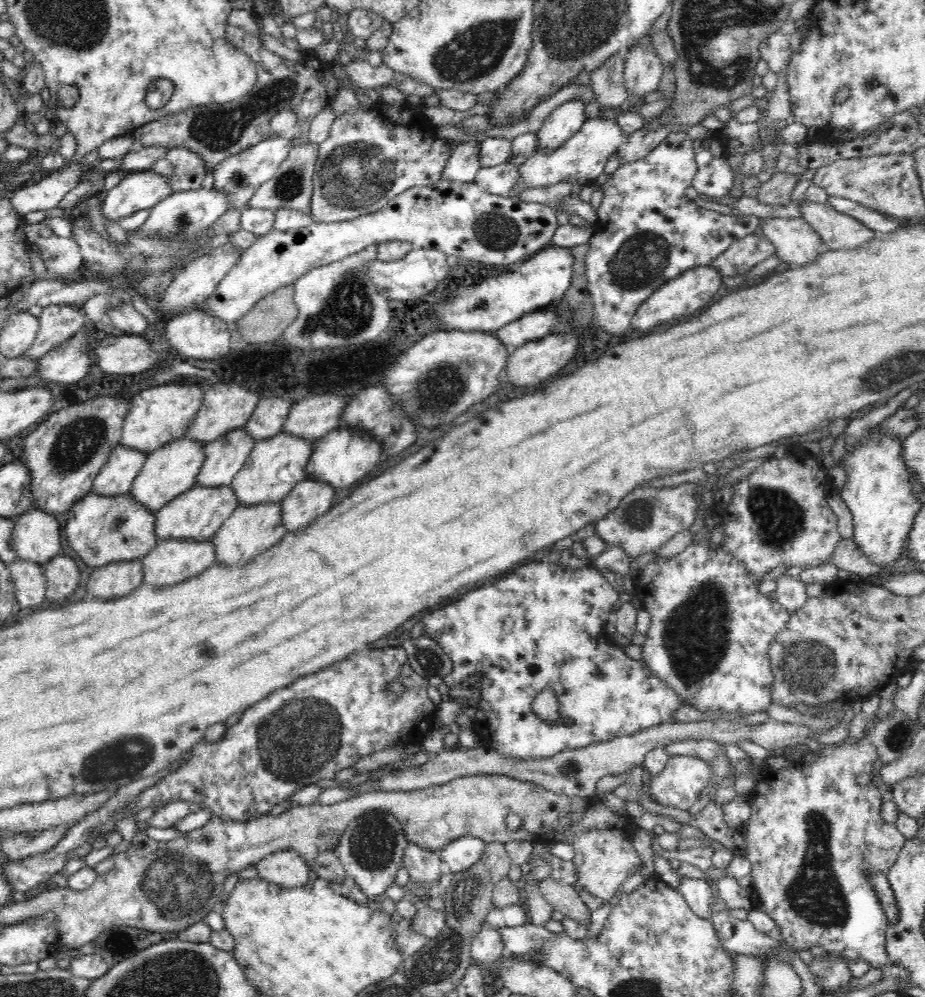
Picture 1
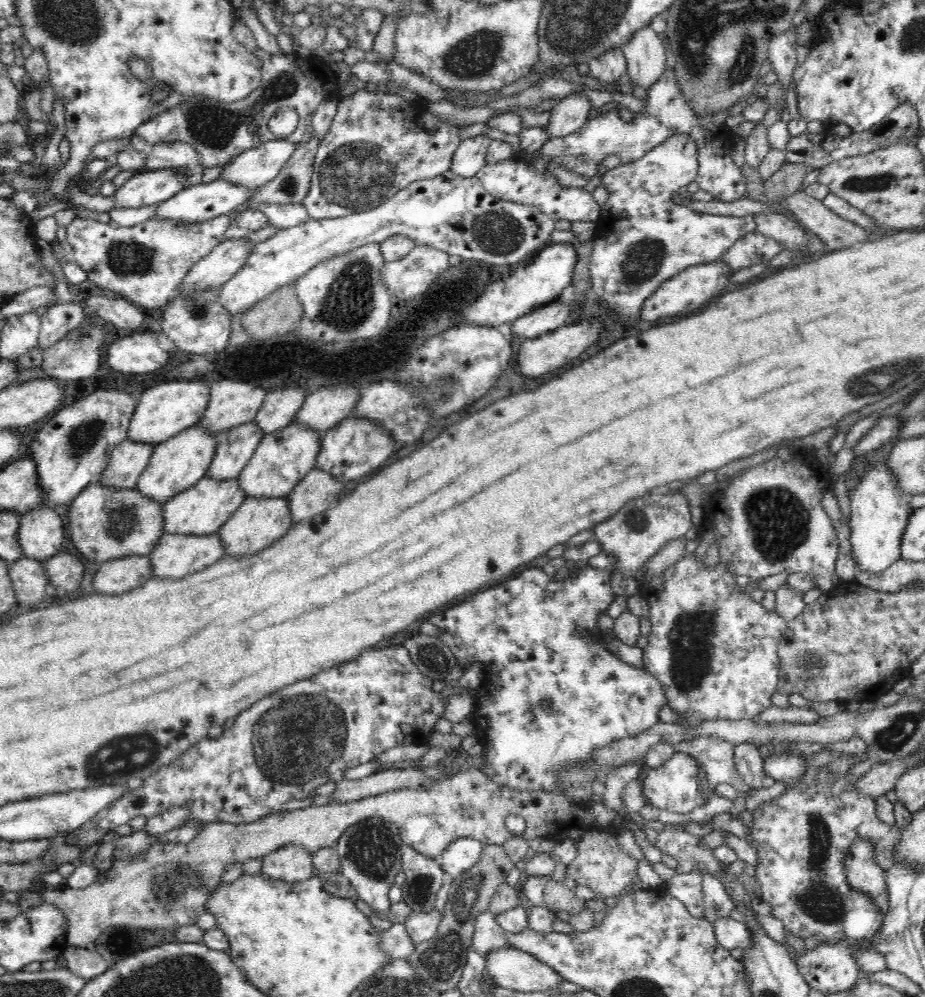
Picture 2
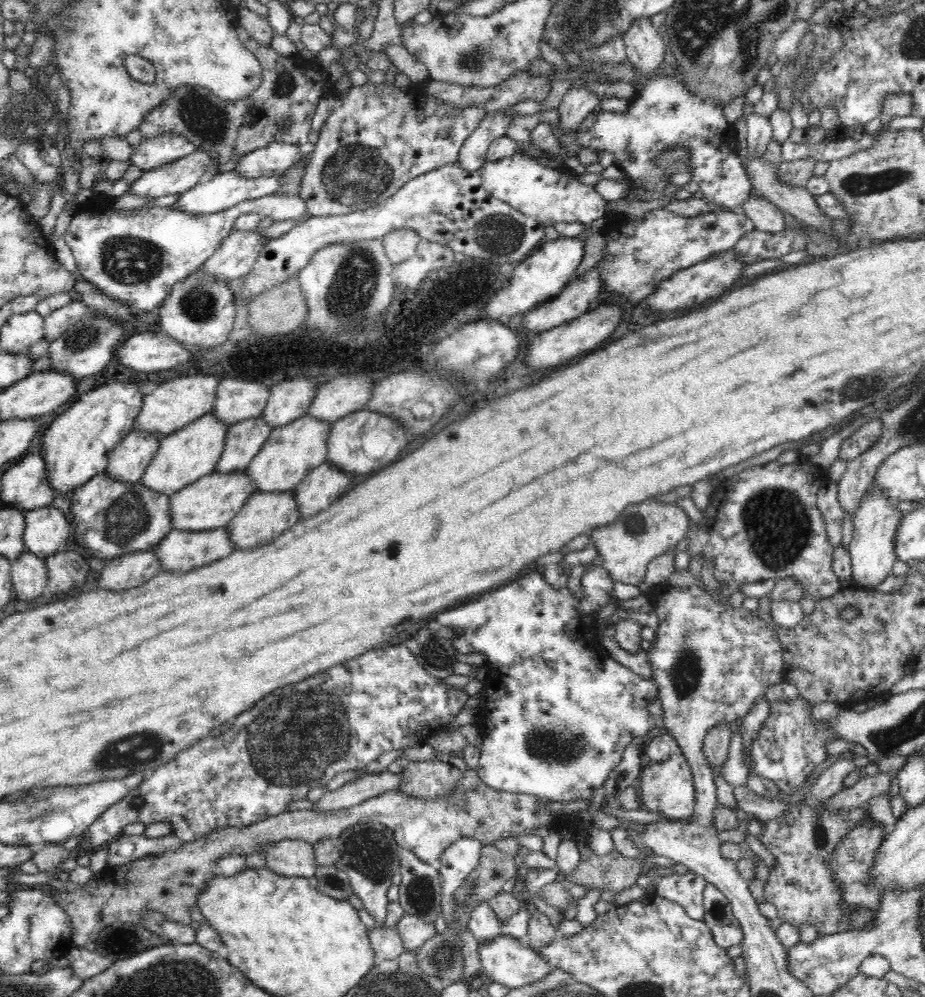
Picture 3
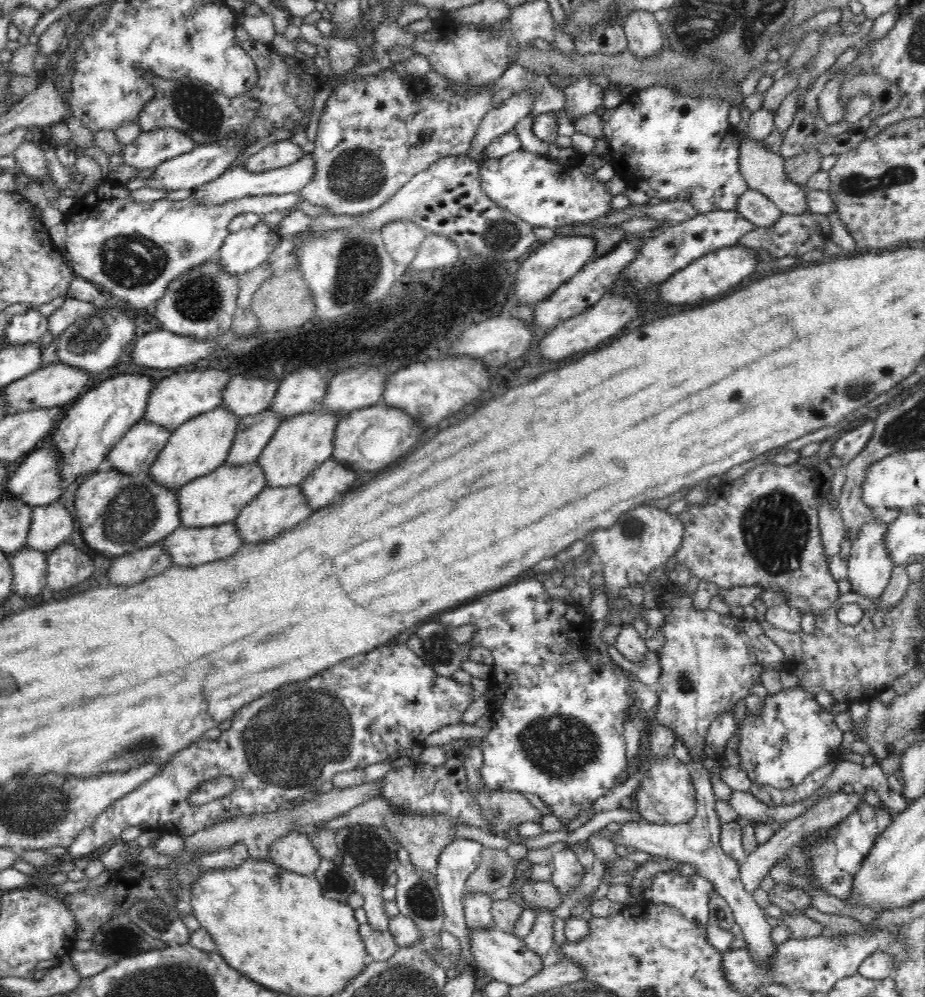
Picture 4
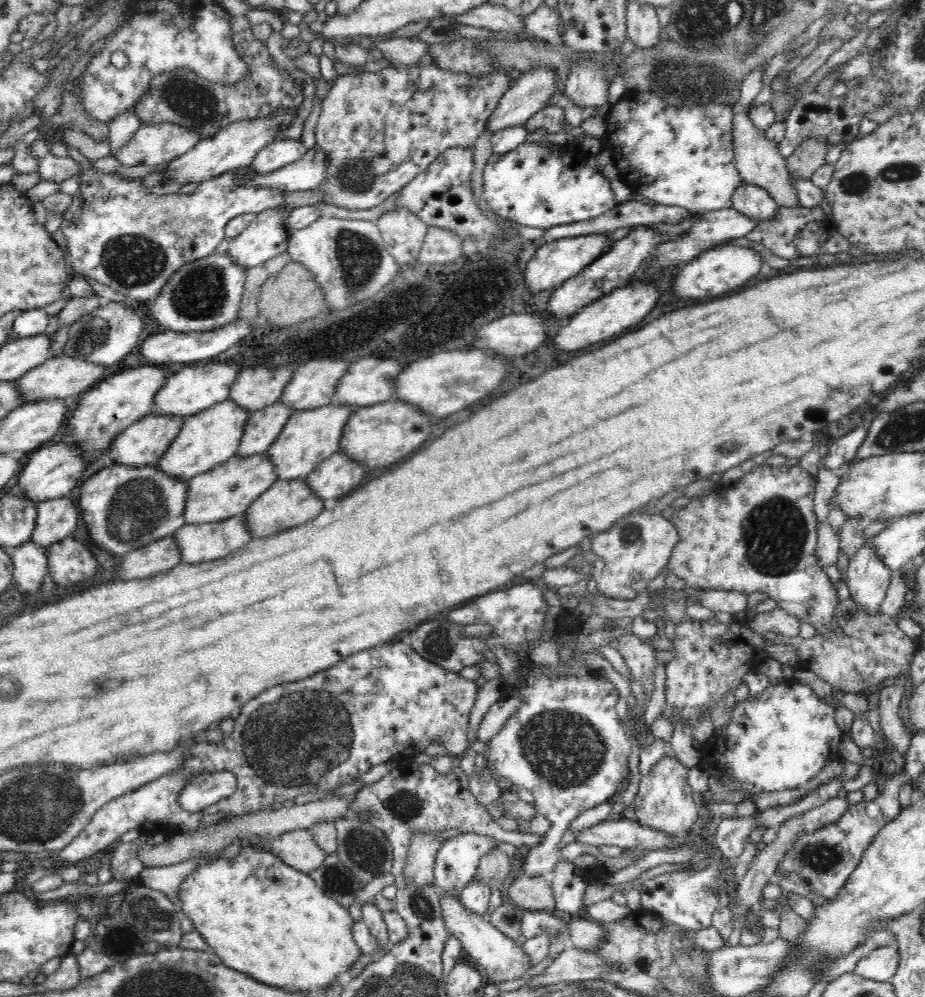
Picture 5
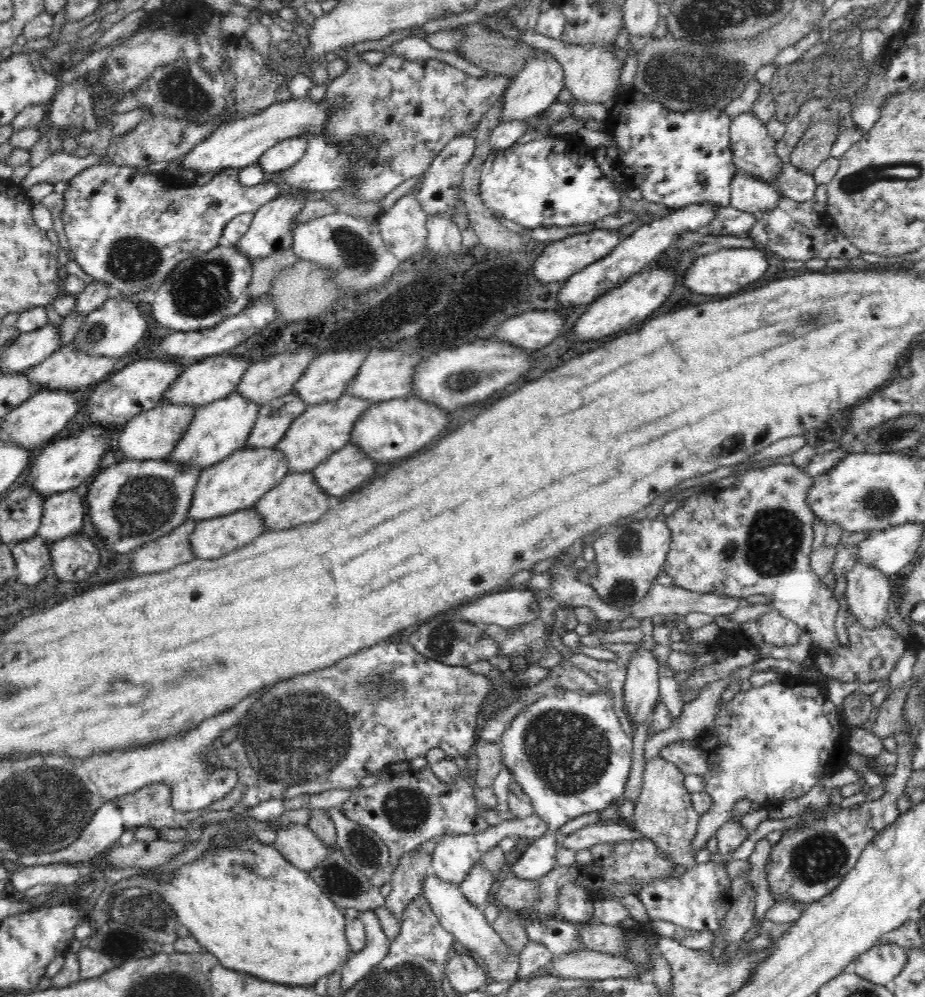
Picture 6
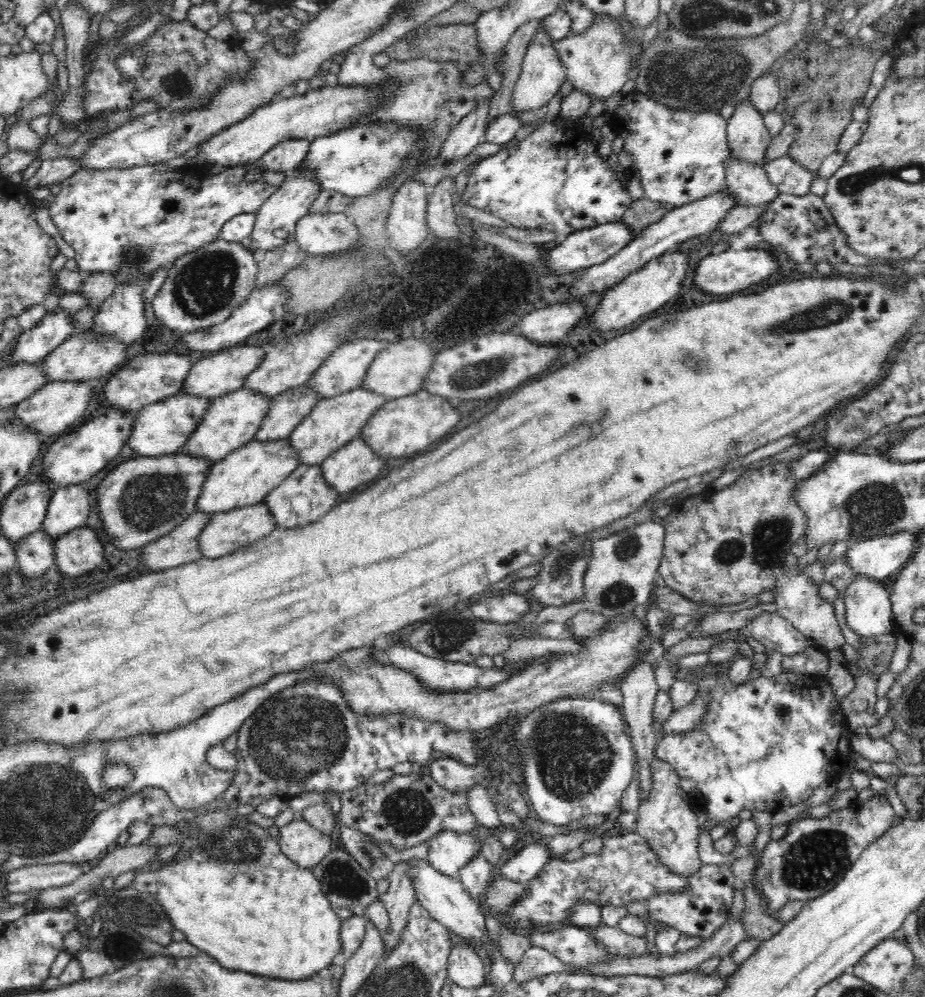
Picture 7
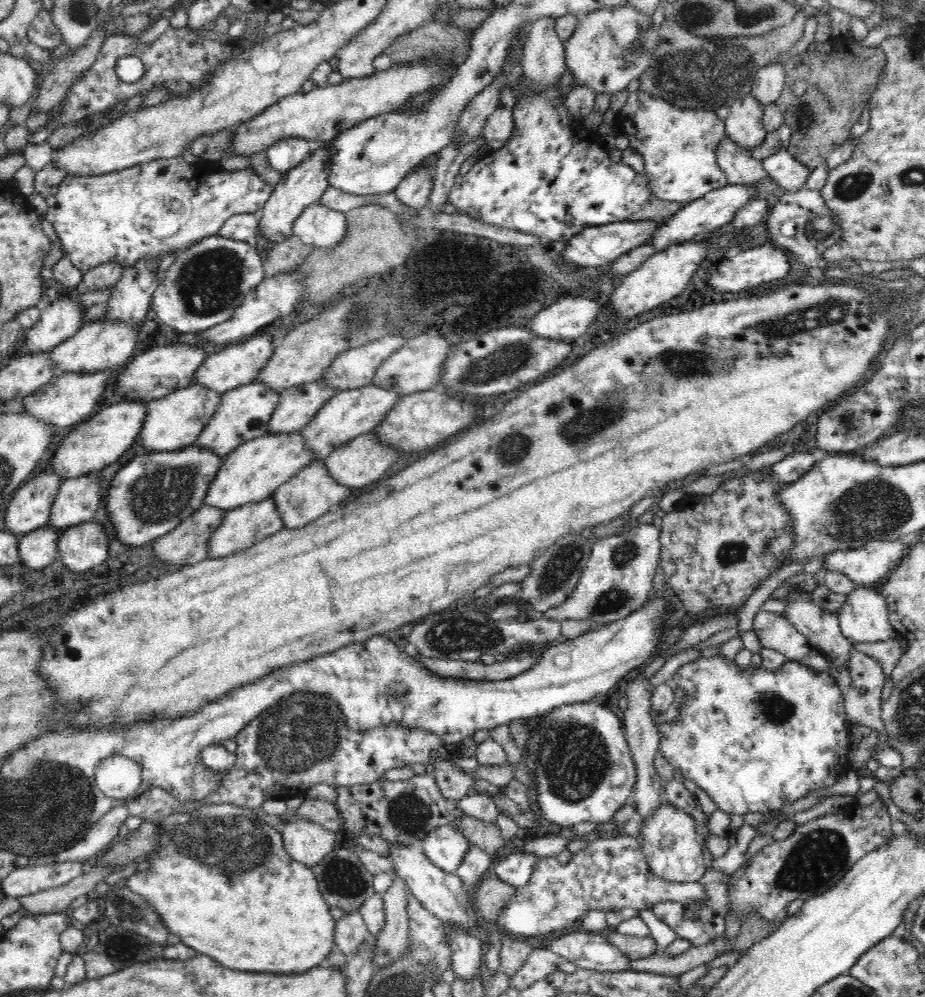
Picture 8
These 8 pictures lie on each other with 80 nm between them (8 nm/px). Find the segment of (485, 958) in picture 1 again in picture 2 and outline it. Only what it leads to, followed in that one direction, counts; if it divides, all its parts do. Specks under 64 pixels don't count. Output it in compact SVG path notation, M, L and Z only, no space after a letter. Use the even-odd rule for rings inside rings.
M489 910L481 912L474 925L473 944L476 951L486 956L507 943L505 930L498 923L496 915Z

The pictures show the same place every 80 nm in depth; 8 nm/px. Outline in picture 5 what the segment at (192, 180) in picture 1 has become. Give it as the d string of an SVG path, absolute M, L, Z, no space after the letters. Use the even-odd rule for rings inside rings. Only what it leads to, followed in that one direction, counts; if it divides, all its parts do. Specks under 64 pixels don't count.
M141 124L115 160L124 166L168 164L192 150L199 140L200 133L178 124Z

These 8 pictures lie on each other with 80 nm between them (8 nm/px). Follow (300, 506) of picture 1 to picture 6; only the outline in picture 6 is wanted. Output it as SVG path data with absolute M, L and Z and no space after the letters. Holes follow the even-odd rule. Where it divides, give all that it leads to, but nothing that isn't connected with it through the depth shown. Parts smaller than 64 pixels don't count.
M349 441L338 452L324 459L312 471L312 475L324 494L341 498L363 486L374 470L374 461Z

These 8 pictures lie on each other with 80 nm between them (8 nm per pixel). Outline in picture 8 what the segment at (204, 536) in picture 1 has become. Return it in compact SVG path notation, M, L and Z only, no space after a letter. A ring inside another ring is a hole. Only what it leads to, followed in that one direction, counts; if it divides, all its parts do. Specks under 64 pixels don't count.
M300 431L291 433L266 433L242 443L223 459L220 470L208 486L204 504L229 511L245 504L272 497L276 488L315 459L306 447Z

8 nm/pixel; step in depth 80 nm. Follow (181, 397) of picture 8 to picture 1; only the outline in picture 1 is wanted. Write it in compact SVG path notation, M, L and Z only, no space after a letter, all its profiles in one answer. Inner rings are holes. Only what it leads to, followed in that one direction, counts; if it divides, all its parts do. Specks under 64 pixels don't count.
M124 445L113 448L108 462L94 480L94 493L102 496L130 493L134 479L138 476L147 455Z

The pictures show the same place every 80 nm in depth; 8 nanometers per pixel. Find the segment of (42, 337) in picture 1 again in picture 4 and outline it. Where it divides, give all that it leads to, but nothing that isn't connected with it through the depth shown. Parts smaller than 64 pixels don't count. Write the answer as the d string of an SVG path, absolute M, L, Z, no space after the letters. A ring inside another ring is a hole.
M74 297L66 298L64 304L48 318L49 331L54 338L58 338L76 320L90 316L94 310L94 303Z

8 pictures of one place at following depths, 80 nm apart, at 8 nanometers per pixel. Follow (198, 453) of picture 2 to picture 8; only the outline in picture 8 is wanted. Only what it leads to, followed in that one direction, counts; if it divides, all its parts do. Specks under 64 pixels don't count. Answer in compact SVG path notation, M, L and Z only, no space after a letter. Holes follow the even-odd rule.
M258 379L226 391L220 398L220 406L216 408L214 416L208 420L207 426L204 426L194 445L212 450L220 458L225 458L242 443L268 433L268 424L278 400L280 400L280 393L260 383Z

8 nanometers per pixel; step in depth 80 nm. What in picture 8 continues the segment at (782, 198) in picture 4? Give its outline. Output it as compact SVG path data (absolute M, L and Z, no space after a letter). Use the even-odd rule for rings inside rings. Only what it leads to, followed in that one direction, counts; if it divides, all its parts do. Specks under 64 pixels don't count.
M752 93L738 98L725 120L726 134L747 152L752 152L752 148L760 148L767 133L763 126L764 112L765 106Z

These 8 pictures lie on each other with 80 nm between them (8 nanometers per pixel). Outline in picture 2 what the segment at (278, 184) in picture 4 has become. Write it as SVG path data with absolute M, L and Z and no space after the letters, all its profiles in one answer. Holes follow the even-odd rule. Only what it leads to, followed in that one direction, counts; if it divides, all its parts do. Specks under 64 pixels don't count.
M218 177L214 181L206 183L198 181L195 185L180 190L178 194L162 202L154 214L159 220L170 220L177 226L178 224L200 224L200 222L208 222L216 216L230 213L236 206L240 206L250 200L252 196L256 196L256 192L260 192L260 190L260 187L255 189L241 187L224 177Z

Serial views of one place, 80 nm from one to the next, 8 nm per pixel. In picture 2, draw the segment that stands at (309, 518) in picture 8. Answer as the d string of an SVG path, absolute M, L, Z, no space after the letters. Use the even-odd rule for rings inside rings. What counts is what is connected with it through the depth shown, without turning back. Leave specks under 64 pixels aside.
M246 497L240 508L236 509L236 512L230 516L230 520L227 520L217 533L224 545L224 555L239 557L263 551L264 548L284 536L292 525L292 511L288 508L287 497Z

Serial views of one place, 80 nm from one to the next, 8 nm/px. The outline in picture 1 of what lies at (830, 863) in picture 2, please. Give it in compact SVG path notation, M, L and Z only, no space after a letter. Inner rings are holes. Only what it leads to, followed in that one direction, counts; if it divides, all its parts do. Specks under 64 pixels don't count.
M882 688L879 692L880 706L876 714L871 717L870 722L866 724L864 737L859 743L847 744L844 741L838 744L822 745L820 752L821 758L811 765L804 765L800 762L790 768L781 769L779 772L772 773L770 776L766 775L762 781L771 786L771 789L765 795L751 796L751 812L750 818L746 824L742 824L738 831L742 835L742 839L747 845L747 856L751 862L751 875L753 876L754 886L752 895L755 900L759 901L756 907L766 912L772 920L774 920L781 930L783 940L789 946L795 948L797 951L809 950L812 946L822 946L828 953L836 953L844 955L847 959L852 960L866 960L872 968L881 968L887 964L887 952L885 951L885 932L889 924L886 913L878 900L878 895L872 886L872 883L867 879L867 870L876 869L880 872L886 873L887 870L896 862L902 848L907 841L906 837L902 835L896 823L888 823L880 815L880 806L882 806L882 790L878 786L873 785L872 764L878 760L879 756L876 747L867 738L867 730L876 722L888 720L892 712L898 712L898 709L893 703L894 696L892 696L892 688Z

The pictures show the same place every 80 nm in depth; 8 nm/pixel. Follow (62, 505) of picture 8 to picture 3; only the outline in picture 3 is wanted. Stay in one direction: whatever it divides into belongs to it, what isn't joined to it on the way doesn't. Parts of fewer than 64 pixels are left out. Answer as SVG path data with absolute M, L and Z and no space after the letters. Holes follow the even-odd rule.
M47 507L24 511L24 546L30 553L46 558L63 549L70 536L70 522L60 508Z

